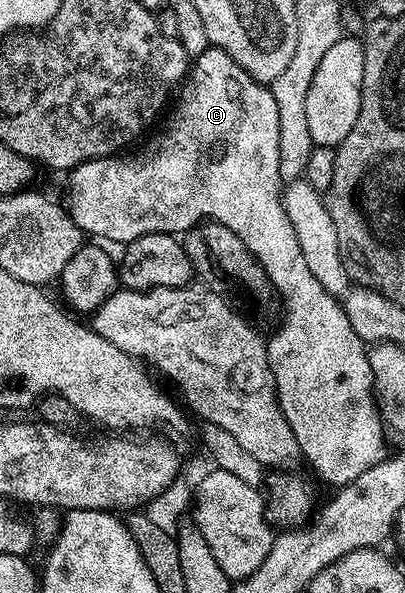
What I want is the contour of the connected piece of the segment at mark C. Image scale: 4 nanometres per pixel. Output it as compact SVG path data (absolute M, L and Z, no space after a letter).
M210 47L205 53L198 55L191 62L188 76L183 82L175 101L171 106L171 109L173 108L172 114L170 114L171 109L167 114L167 117L169 117L168 122L164 125L164 130L157 137L150 138L137 153L124 151L119 155L99 157L93 161L87 161L76 166L75 169L67 174L68 201L66 200L66 208L68 213L74 219L76 226L85 235L92 236L93 233L96 236L93 238L103 239L105 242L120 241L119 243L127 243L138 239L142 235L150 235L151 233L184 235L189 230L200 225L205 219L209 222L224 224L231 231L234 231L239 239L242 239L242 243L256 257L257 263L261 265L269 277L269 283L275 289L275 296L278 298L278 301L284 304L284 318L281 319L280 326L276 329L276 334L272 338L270 336L267 338L266 344L268 346L268 362L276 380L276 398L280 400L280 406L286 415L286 423L290 423L290 431L294 431L294 439L298 439L301 458L306 462L306 465L308 461L309 467L322 480L329 481L332 487L350 483L358 475L362 475L362 471L366 471L378 464L379 461L385 460L384 437L386 438L386 426L384 418L380 415L372 388L372 372L368 362L366 343L354 331L343 304L333 294L328 293L326 287L322 287L322 283L318 283L318 279L314 279L310 267L306 267L306 259L302 259L302 247L298 247L298 235L294 235L294 227L290 227L290 219L286 219L286 211L284 210L284 202L282 200L282 182L280 180L278 119L276 118L276 104L274 103L272 90L269 86L261 85L259 81L255 81L246 71L242 71L242 67L238 67L238 63L234 63L234 59L230 59L230 55L226 55L226 51Z

